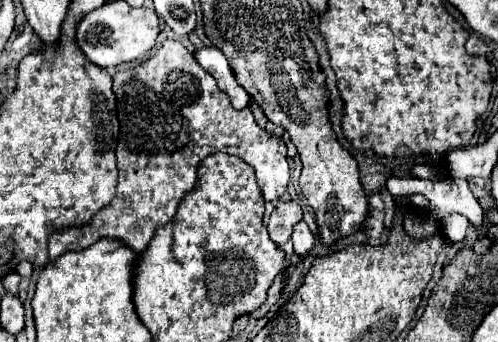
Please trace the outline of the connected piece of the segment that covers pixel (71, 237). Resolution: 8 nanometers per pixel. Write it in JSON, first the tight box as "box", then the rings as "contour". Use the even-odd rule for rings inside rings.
{"box":[48,40,290,262],"contour":[[[168,40],[162,48],[150,56],[146,62],[136,68],[128,68],[114,74],[114,94],[118,100],[118,120],[120,120],[120,138],[118,138],[118,188],[114,200],[104,206],[94,218],[84,226],[72,226],[52,232],[48,240],[48,260],[54,262],[58,256],[70,250],[84,250],[98,242],[100,238],[116,238],[132,252],[142,252],[146,244],[152,240],[156,230],[172,220],[178,202],[186,192],[194,189],[196,184],[196,168],[198,164],[214,152],[236,154],[246,160],[258,178],[258,186],[264,192],[266,200],[276,200],[286,192],[290,166],[286,160],[286,144],[280,138],[268,136],[260,130],[250,110],[234,110],[226,92],[222,92],[216,80],[194,60],[192,52],[188,52],[180,42]]]}

